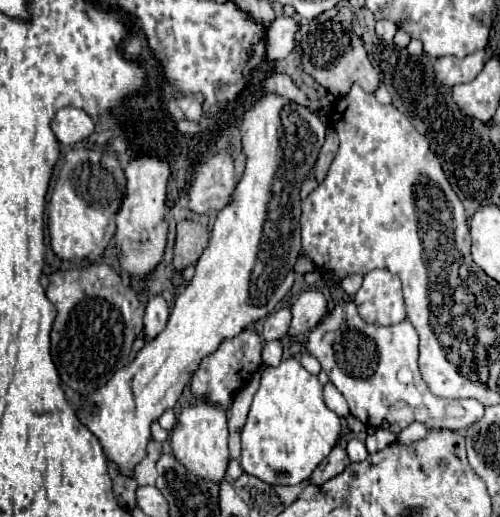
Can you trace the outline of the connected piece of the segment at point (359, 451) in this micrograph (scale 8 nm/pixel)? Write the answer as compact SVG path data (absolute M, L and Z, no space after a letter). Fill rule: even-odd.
M350 440L346 452L348 452L348 458L350 458L352 462L362 462L362 460L368 456L366 446L364 446L360 440Z

